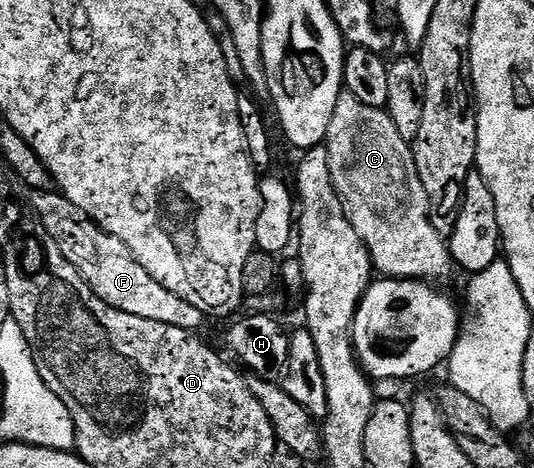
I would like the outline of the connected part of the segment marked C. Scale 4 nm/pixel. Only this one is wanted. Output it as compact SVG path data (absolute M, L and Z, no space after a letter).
M342 93L335 104L335 116L331 116L331 128L323 145L329 154L330 176L345 210L345 218L369 250L374 271L386 278L412 278L430 284L440 283L440 278L451 277L455 263L449 255L448 241L435 232L429 219L427 188L423 188L423 180L419 180L412 145L399 136L389 113L367 108L367 104L359 104L355 96Z

